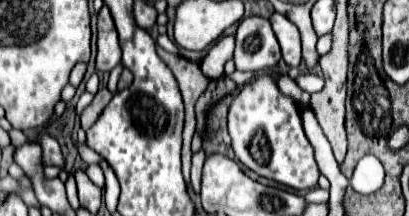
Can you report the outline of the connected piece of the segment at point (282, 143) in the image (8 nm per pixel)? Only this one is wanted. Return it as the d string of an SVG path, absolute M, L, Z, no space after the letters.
M258 74L252 82L238 88L228 108L228 134L236 158L252 172L294 190L316 188L320 172L314 150L302 130L298 104L278 88L278 74Z

